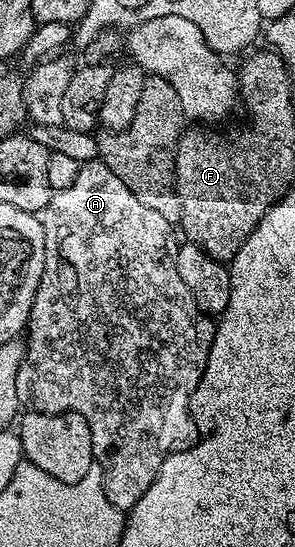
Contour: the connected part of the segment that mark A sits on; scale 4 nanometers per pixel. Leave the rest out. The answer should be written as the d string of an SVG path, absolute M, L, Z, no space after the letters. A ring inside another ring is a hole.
M99 158L82 161L73 186L51 193L49 202L41 213L41 219L45 230L45 266L39 283L39 295L33 298L31 318L27 321L26 331L31 332L31 337L26 337L25 358L21 362L21 370L17 370L17 398L28 412L81 414L91 431L91 454L94 463L103 471L105 498L109 498L113 506L130 510L139 501L141 494L145 494L145 490L153 486L165 458L171 455L176 445L183 442L178 440L192 435L191 395L193 390L197 390L197 382L201 382L201 374L207 365L209 350L215 337L216 321L200 310L197 302L193 302L189 286L185 286L185 282L181 282L181 274L177 274L180 241L175 240L176 225L167 221L157 210L145 206Z

